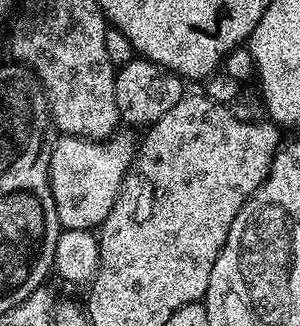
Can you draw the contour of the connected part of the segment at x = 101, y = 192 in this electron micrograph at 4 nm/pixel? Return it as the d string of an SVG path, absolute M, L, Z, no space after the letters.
M127 130L116 131L115 135L105 140L88 140L85 136L63 134L52 143L49 182L63 228L98 229L109 210L113 210L113 202L121 190L125 174L131 169L137 151L137 140L123 131Z

